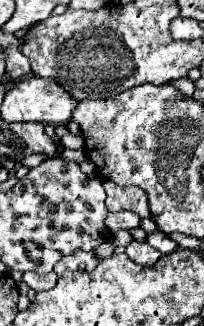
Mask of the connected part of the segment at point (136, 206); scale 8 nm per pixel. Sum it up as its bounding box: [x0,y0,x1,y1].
[104,180,150,218]

